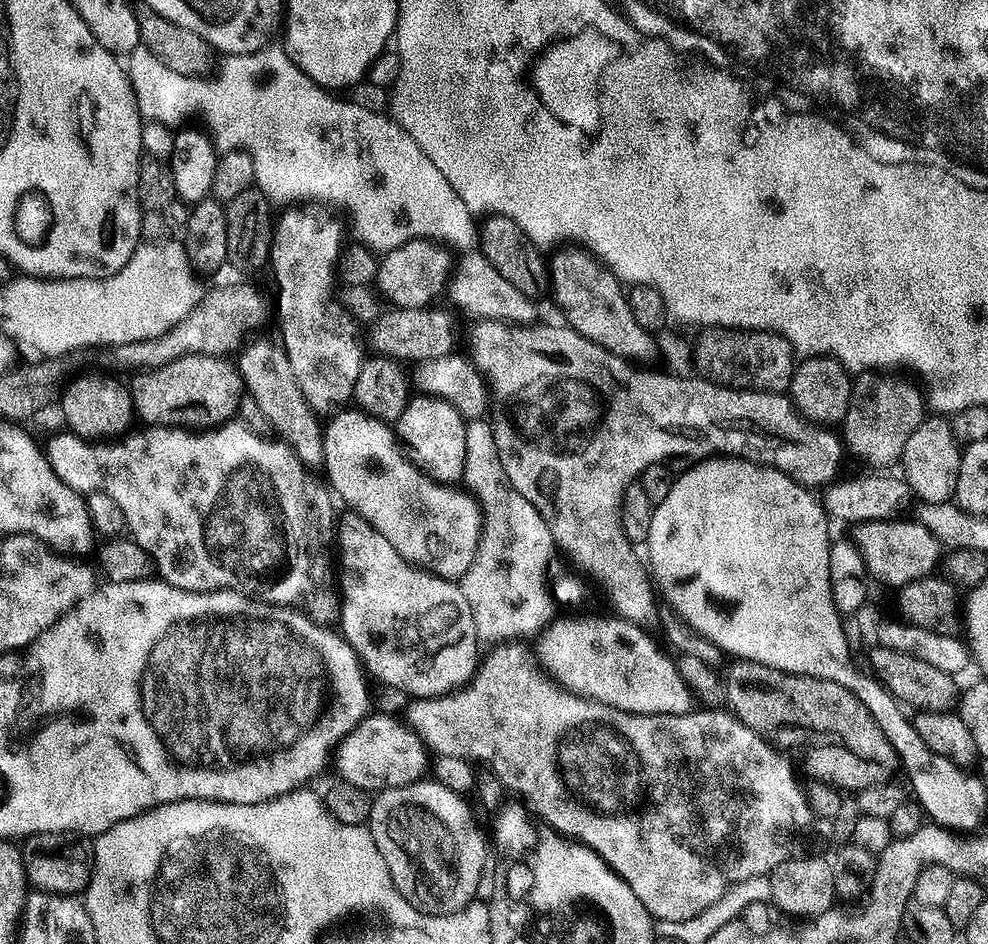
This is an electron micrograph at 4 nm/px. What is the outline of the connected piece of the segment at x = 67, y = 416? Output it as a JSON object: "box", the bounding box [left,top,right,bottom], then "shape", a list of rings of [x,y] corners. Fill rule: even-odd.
{"box":[58,374,134,442],"shape":[[[80,374],[73,379],[72,383],[64,389],[59,401],[58,407],[60,412],[64,415],[64,420],[69,429],[75,435],[83,438],[83,440],[90,440],[93,442],[103,441],[105,438],[120,438],[125,435],[133,427],[134,409],[132,407],[132,394],[127,383],[119,384],[118,381],[112,377],[112,374],[104,374],[108,376],[88,376],[89,374]]]}

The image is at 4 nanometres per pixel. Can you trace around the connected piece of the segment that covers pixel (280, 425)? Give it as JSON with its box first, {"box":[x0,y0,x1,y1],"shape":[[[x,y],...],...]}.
{"box":[238,340,323,469],"shape":[[[255,340],[247,343],[238,353],[238,367],[244,380],[245,393],[256,403],[258,410],[262,410],[266,418],[270,418],[273,433],[292,449],[292,453],[304,463],[305,468],[323,469],[322,420],[310,410],[306,398],[302,398],[302,390],[298,390],[298,382],[294,378],[294,370],[290,370],[288,353],[279,343],[271,344],[268,340]]]}

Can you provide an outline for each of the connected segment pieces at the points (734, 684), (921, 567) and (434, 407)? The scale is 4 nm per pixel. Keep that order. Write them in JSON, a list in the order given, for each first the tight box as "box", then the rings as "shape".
[{"box":[726,660,898,794],"shape":[[[736,660],[729,663],[726,672],[727,707],[736,719],[742,721],[750,730],[754,730],[767,740],[773,748],[787,754],[801,769],[805,768],[813,780],[821,780],[833,788],[847,790],[852,794],[866,786],[887,784],[898,772],[898,757],[886,734],[878,730],[878,722],[866,710],[864,701],[846,686],[838,686],[838,682],[830,682],[822,678],[810,678],[802,674],[790,674],[782,670],[774,670],[770,666],[755,664],[749,660]]]},{"box":[850,519,942,590],"shape":[[[896,519],[862,522],[851,529],[850,536],[850,543],[858,550],[868,576],[880,584],[889,584],[892,590],[921,580],[923,576],[933,575],[942,558],[942,549],[934,534],[930,534],[924,526],[911,519]]]},{"box":[394,394,466,486],"shape":[[[416,394],[411,397],[396,419],[394,425],[397,440],[400,441],[407,457],[431,480],[440,484],[456,486],[464,479],[466,466],[466,421],[464,417],[437,396]]]}]

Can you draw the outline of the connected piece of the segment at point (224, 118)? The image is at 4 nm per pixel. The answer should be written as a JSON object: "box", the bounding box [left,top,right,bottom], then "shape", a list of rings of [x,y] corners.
{"box":[126,46,480,254],"shape":[[[143,46],[126,57],[126,71],[138,110],[145,121],[180,126],[187,116],[201,116],[206,135],[217,153],[245,152],[254,162],[255,187],[273,205],[300,206],[304,200],[333,204],[348,211],[355,239],[377,254],[383,254],[411,240],[431,240],[455,250],[472,250],[480,243],[477,217],[466,210],[454,186],[438,171],[438,166],[422,154],[418,142],[398,126],[391,115],[356,108],[280,108],[280,46],[259,48],[241,56],[225,55],[216,76],[174,73],[158,62]]]}

